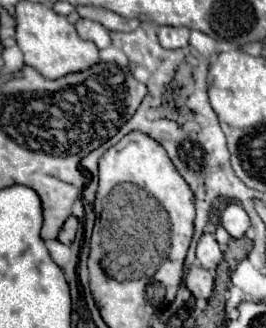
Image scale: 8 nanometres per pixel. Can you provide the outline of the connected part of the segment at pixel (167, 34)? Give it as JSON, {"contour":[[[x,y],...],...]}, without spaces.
{"contour":[[[158,27],[158,41],[166,49],[180,49],[188,45],[190,29],[188,27]]]}

